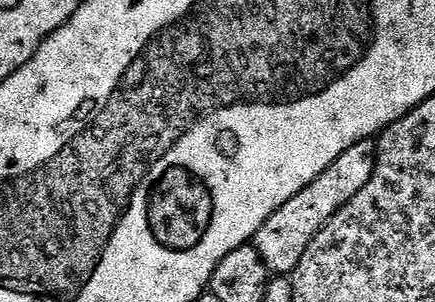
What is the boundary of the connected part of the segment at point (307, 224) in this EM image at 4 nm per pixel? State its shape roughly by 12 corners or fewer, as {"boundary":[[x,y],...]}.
{"boundary":[[358,141],[258,229],[273,276],[291,276],[330,217],[370,181]]}

